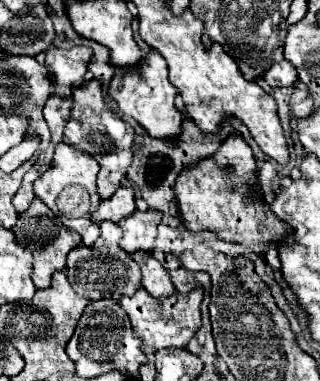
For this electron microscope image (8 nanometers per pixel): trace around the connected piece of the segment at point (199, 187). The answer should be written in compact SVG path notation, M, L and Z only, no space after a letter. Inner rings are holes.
M235 134L219 148L219 156L211 156L211 160L199 160L199 164L193 164L179 176L175 198L185 228L191 232L217 232L221 240L245 244L257 256L265 256L269 246L277 248L279 242L291 234L291 226L277 220L277 216L259 196L247 194L251 182L255 182L255 158L245 140ZM227 164L233 164L235 170L227 170Z

